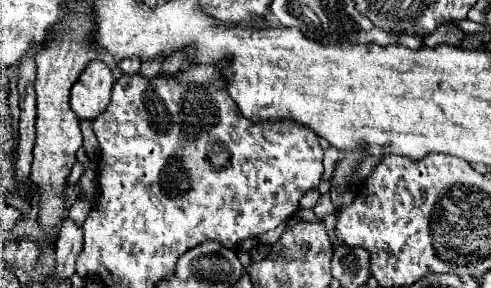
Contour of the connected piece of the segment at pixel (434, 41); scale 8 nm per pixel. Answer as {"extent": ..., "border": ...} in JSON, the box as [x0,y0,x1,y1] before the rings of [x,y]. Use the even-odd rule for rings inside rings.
{"extent":[424,24,464,48],"border":[[[444,24],[444,26],[438,26],[432,34],[424,36],[424,46],[426,48],[436,48],[436,46],[442,46],[442,44],[448,44],[448,46],[458,46],[460,40],[464,38],[462,30],[458,30],[456,24]]]}

